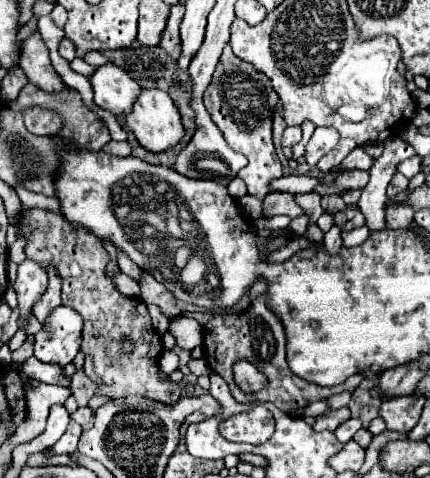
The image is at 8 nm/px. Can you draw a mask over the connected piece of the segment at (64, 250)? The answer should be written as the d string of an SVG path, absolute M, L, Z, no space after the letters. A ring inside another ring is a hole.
M40 208L24 210L24 216L22 216L20 226L18 226L18 236L20 234L24 234L28 238L28 244L24 248L26 256L30 256L32 260L38 260L44 266L54 264L54 266L60 268L58 272L62 276L62 304L74 308L84 318L84 330L82 330L82 338L84 338L82 352L86 354L84 366L88 366L88 362L90 362L90 366L94 366L92 380L100 382L102 394L108 394L110 398L144 396L144 398L152 398L152 400L162 402L162 404L176 404L180 400L182 388L176 382L172 382L172 380L162 382L158 378L158 360L160 360L160 354L162 354L160 334L152 326L150 314L146 310L146 304L140 298L124 296L116 288L114 280L106 274L106 264L110 262L110 256L104 250L102 242L90 230L86 230L82 226L72 226L64 216L48 212L48 210L40 210ZM122 336L128 336L128 338L134 340L134 350L130 354L126 354L120 348L120 338Z

